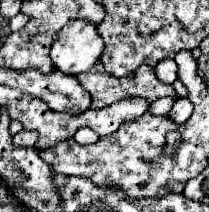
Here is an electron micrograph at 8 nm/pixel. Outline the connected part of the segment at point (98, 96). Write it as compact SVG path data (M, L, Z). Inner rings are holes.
M99 60L90 72L78 74L76 78L90 92L90 108L94 110L106 108L126 98L144 98L148 102L154 102L164 96L176 98L176 90L170 84L160 82L154 74L154 68L150 66L140 66L124 78L114 78L104 70Z

